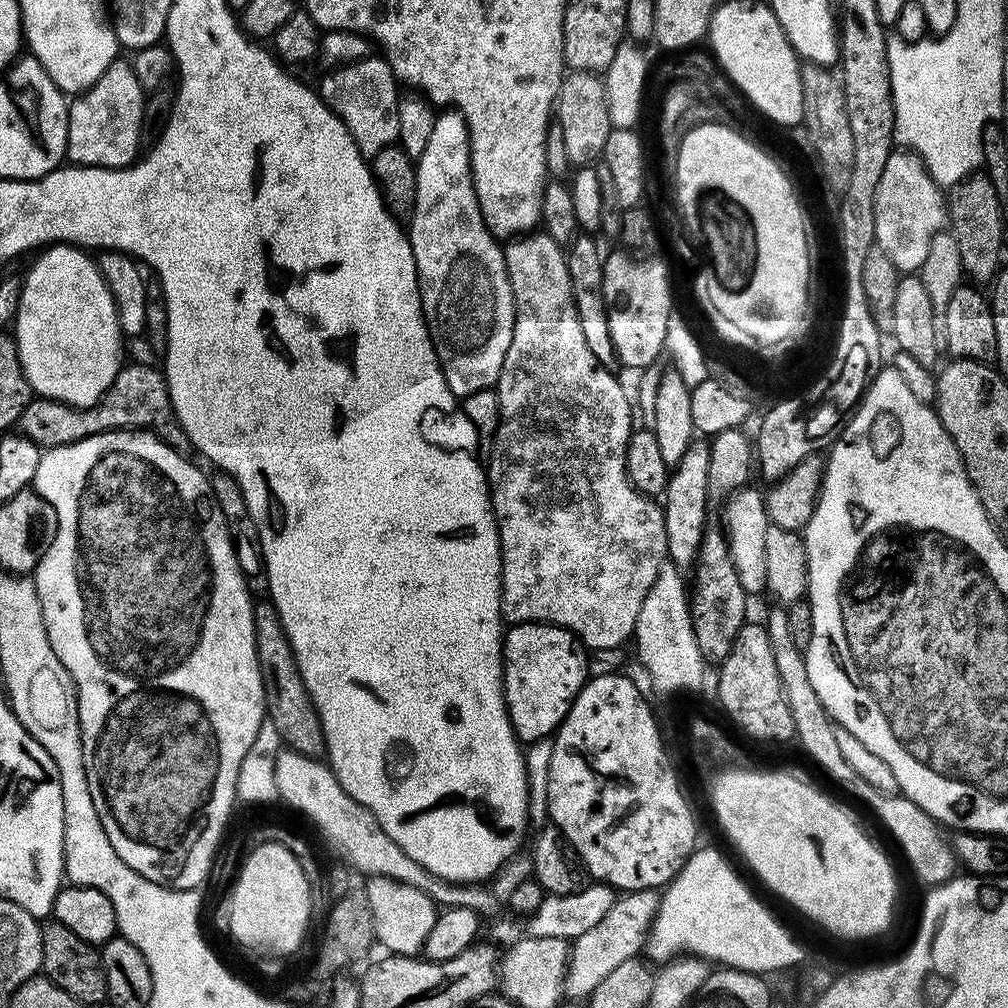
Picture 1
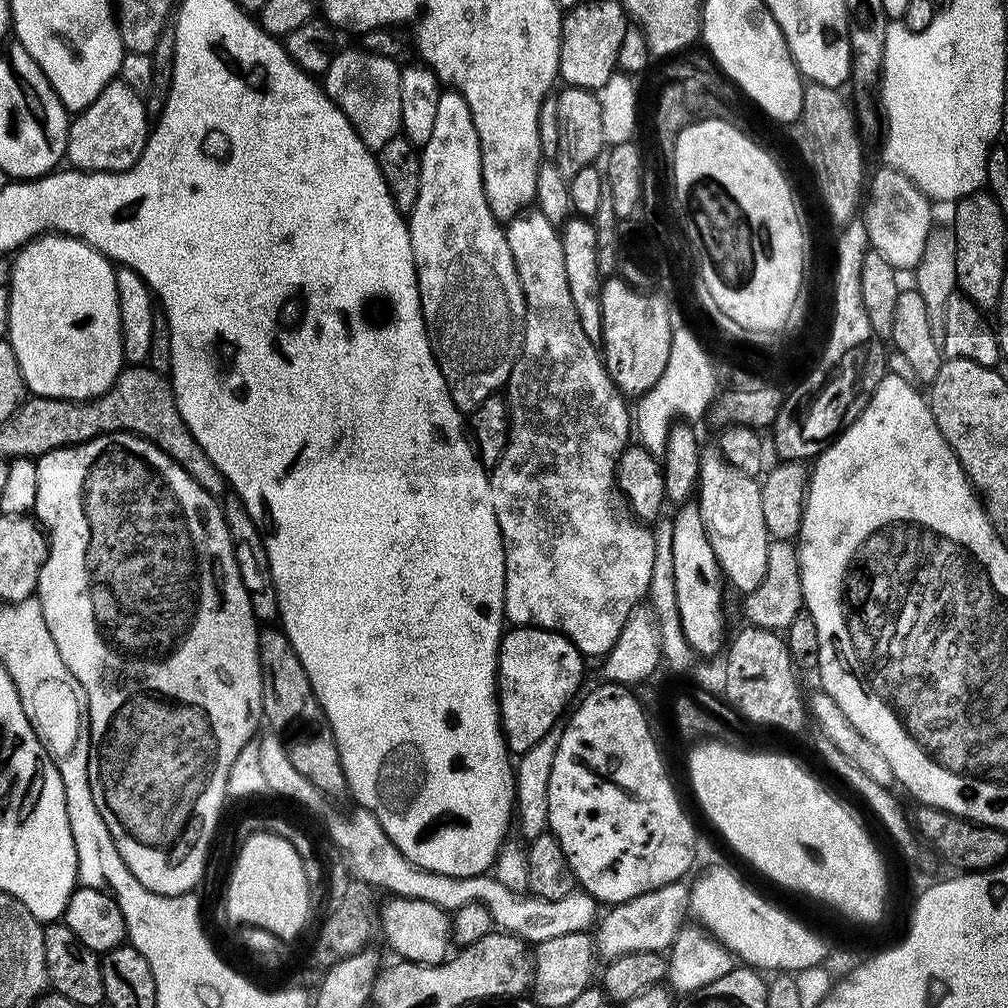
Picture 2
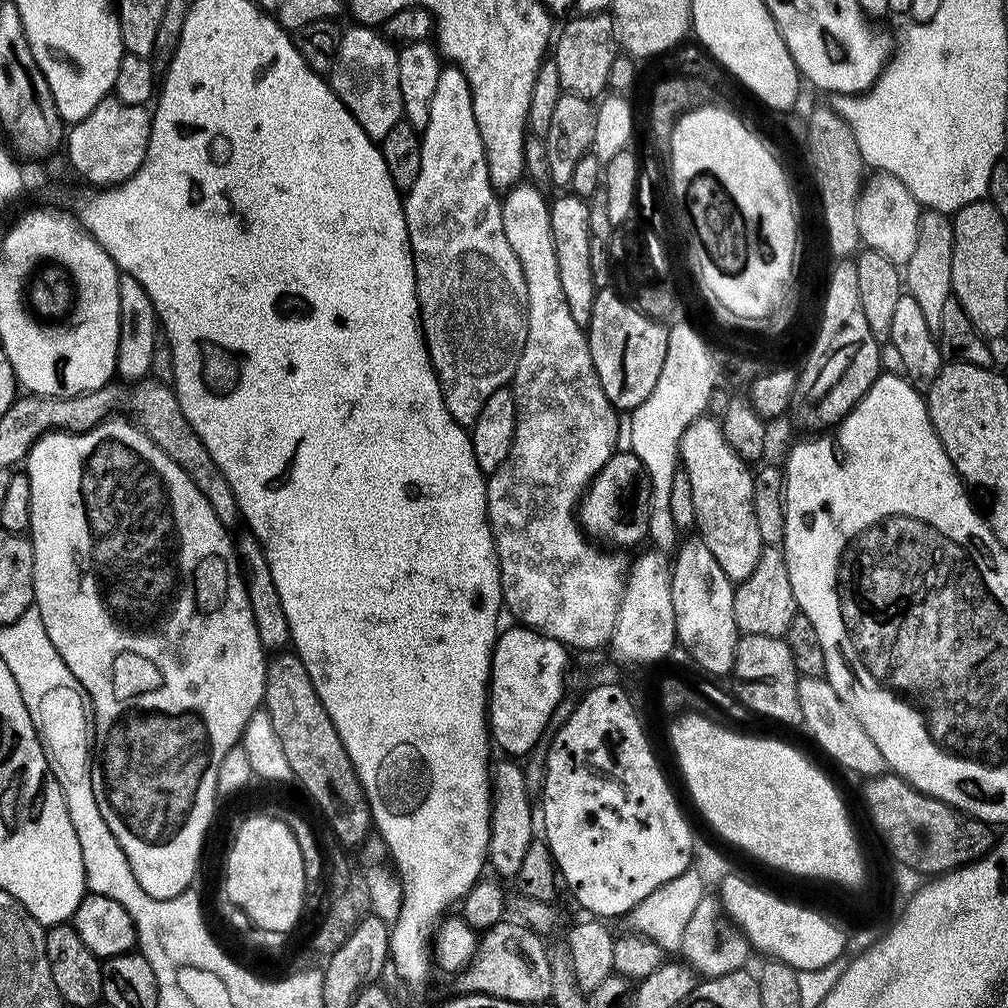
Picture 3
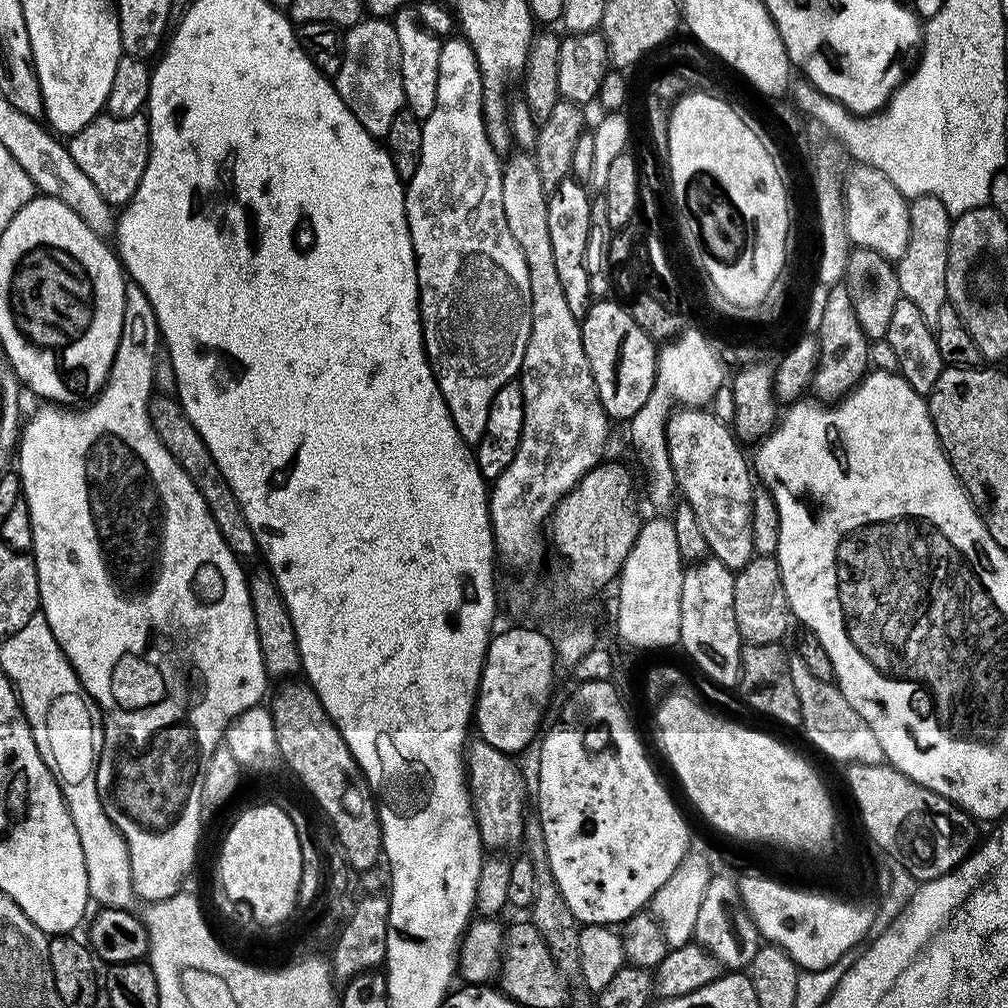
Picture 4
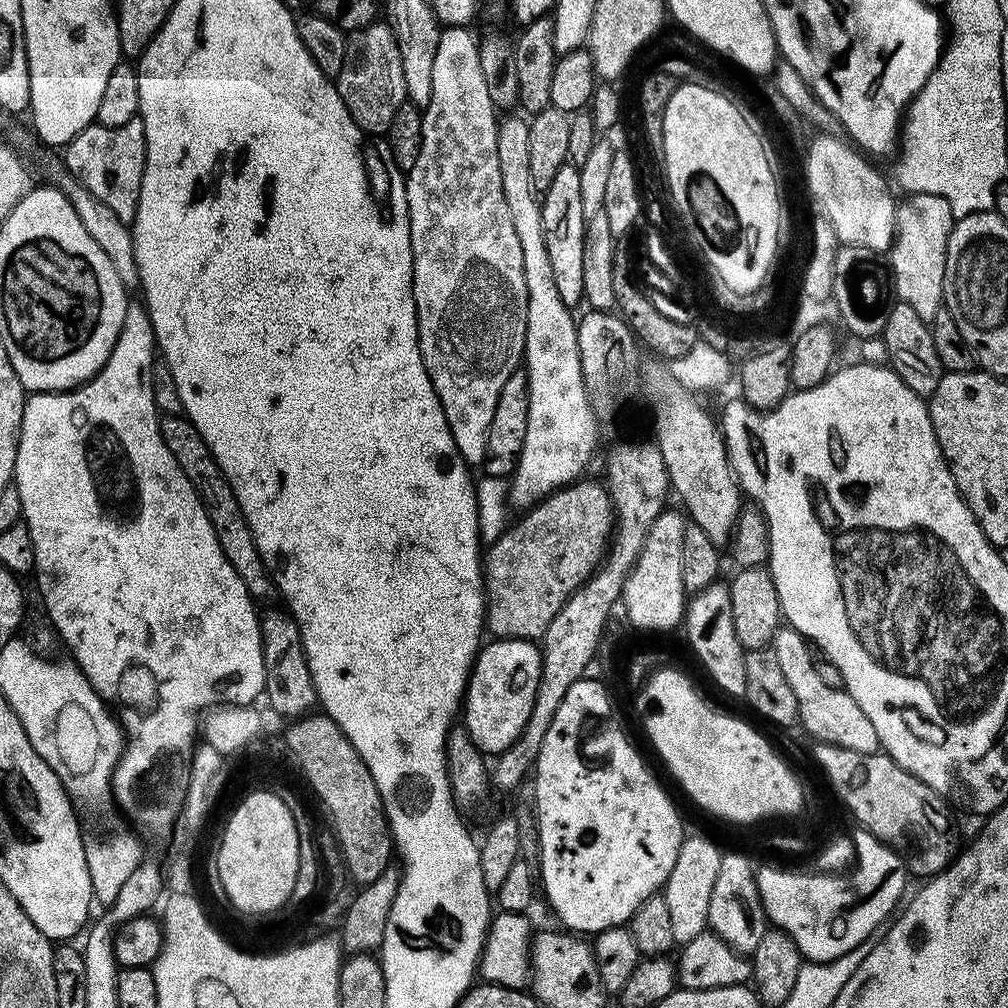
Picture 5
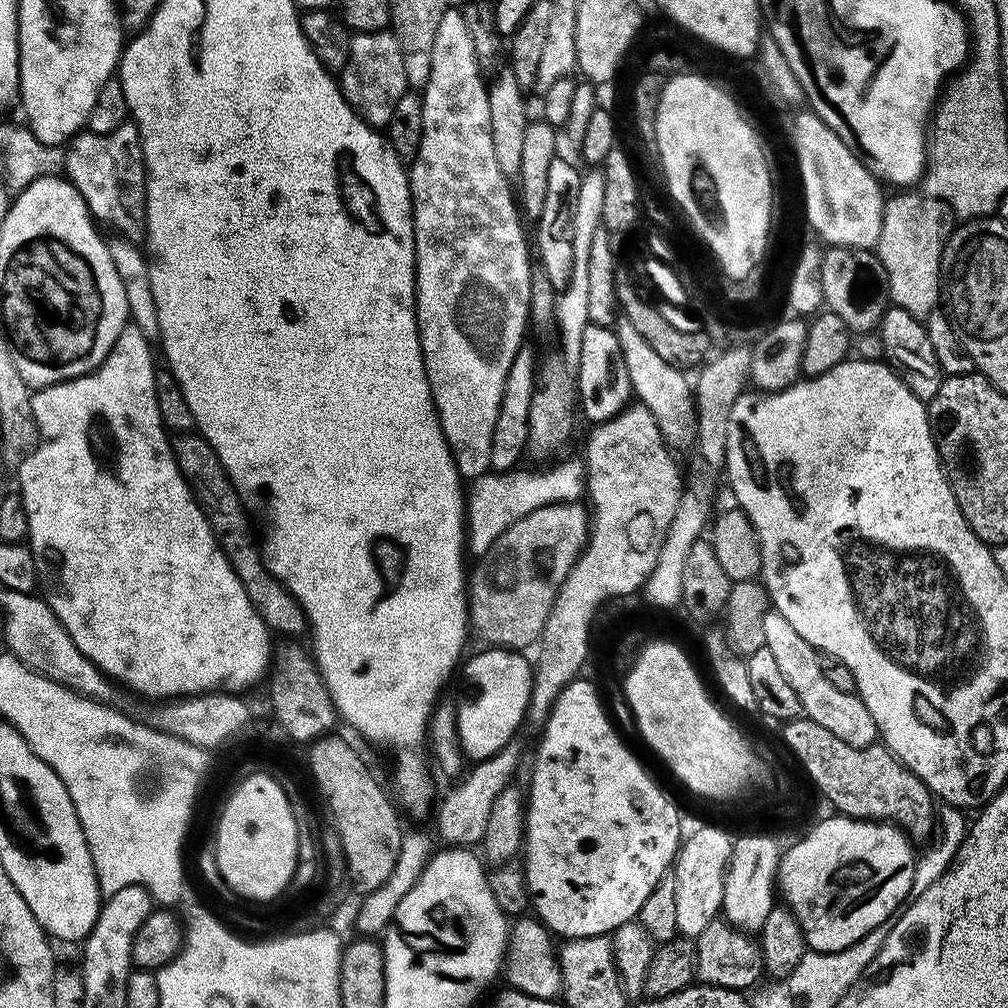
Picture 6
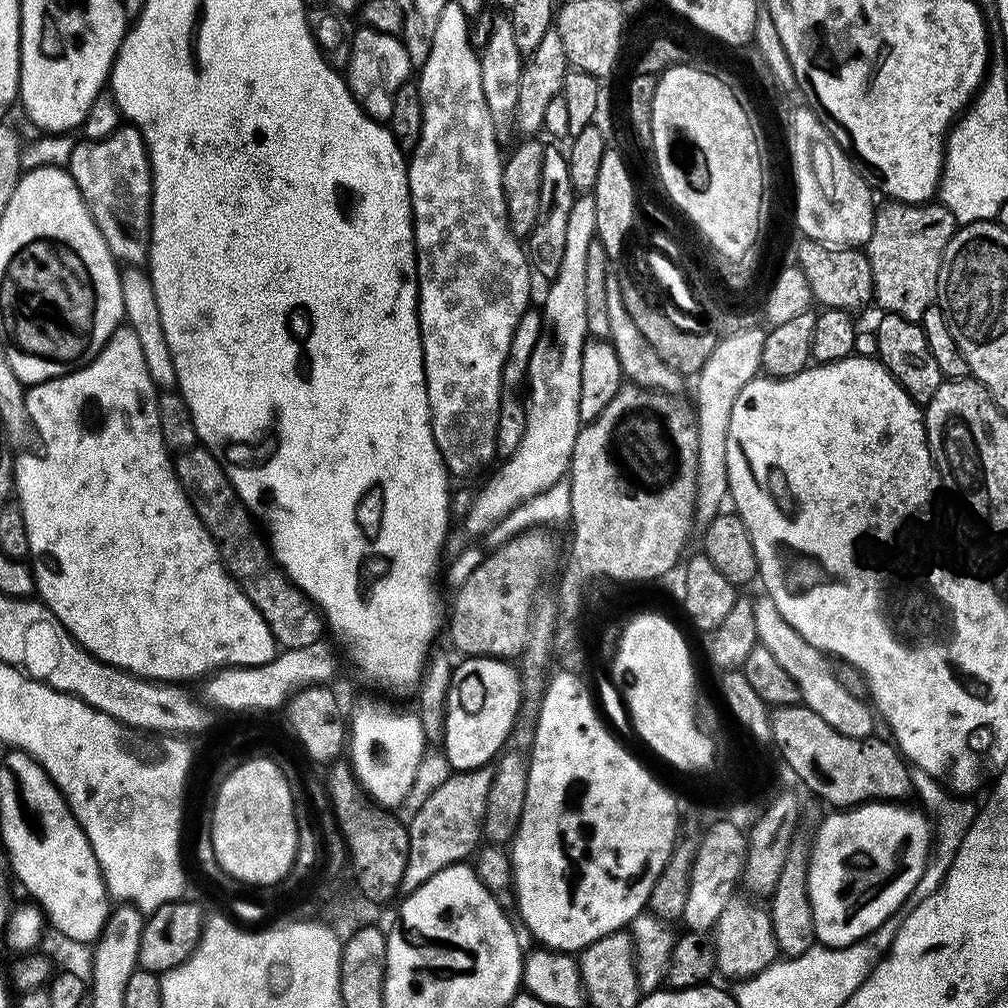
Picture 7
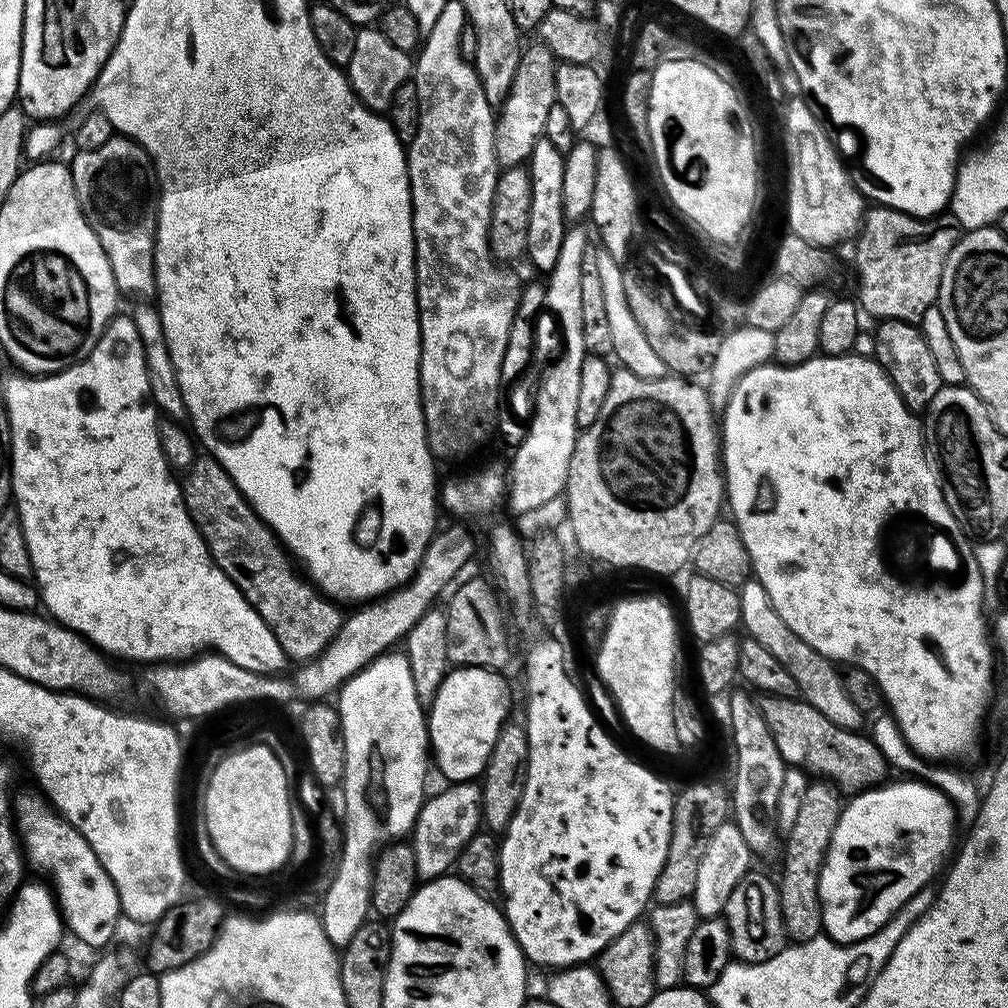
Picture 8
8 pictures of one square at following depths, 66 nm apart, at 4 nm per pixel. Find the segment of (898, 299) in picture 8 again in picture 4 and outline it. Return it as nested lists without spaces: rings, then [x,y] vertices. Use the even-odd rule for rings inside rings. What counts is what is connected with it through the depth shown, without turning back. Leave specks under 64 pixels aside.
[[[933,196],[915,197],[908,205],[908,245],[895,261],[898,286],[903,299],[914,302],[922,318],[935,325],[942,306],[948,303],[946,294],[946,258],[950,254],[950,234],[954,217]]]

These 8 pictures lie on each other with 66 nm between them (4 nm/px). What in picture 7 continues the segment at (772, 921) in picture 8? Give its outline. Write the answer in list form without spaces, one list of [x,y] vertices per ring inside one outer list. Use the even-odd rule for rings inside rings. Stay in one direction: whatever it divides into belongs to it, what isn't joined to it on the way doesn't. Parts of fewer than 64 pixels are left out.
[[[733,895],[726,902],[726,910],[722,910],[716,927],[710,932],[715,971],[719,975],[721,972],[731,982],[749,980],[752,976],[762,974],[762,970],[769,968],[778,959],[771,911],[767,907],[755,908],[747,895],[740,895]]]

